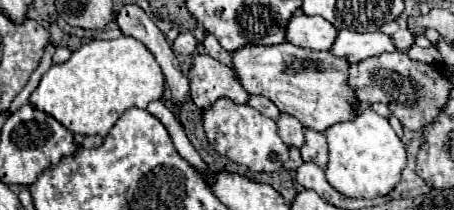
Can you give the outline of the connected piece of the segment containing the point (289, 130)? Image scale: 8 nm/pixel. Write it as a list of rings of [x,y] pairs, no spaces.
[[[279,114],[277,130],[279,130],[281,140],[287,146],[297,146],[297,148],[303,146],[303,142],[305,142],[305,138],[303,138],[303,124],[297,118],[293,118],[291,114]]]

